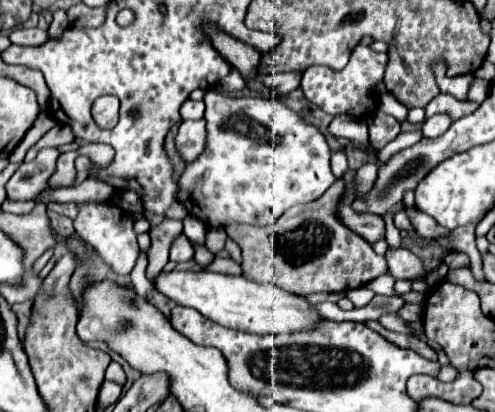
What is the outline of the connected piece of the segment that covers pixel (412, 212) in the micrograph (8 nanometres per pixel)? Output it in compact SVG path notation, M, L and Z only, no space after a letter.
M403 208L411 220L411 224L415 226L417 234L423 238L439 238L439 236L447 236L447 230L443 230L443 226L439 226L431 216L415 210L415 208Z

